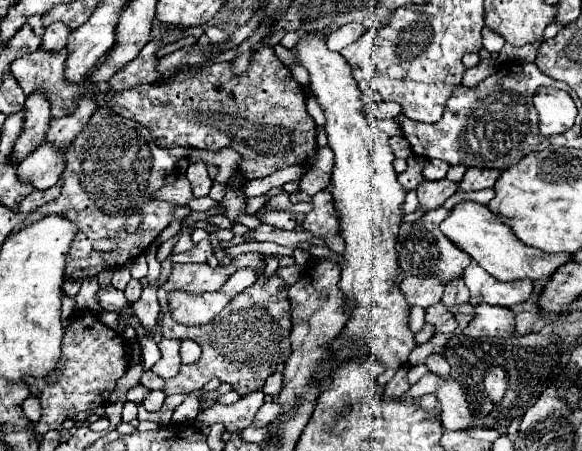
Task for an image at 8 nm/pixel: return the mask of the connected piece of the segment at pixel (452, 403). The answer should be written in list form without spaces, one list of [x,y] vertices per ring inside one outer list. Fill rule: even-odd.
[[[429,371],[398,399],[407,401],[407,399],[417,399],[417,397],[429,395],[429,393],[433,393],[441,403],[443,427],[453,429],[453,431],[473,427],[473,419],[469,415],[469,403],[461,391],[461,385],[451,377],[441,377],[441,375]]]

